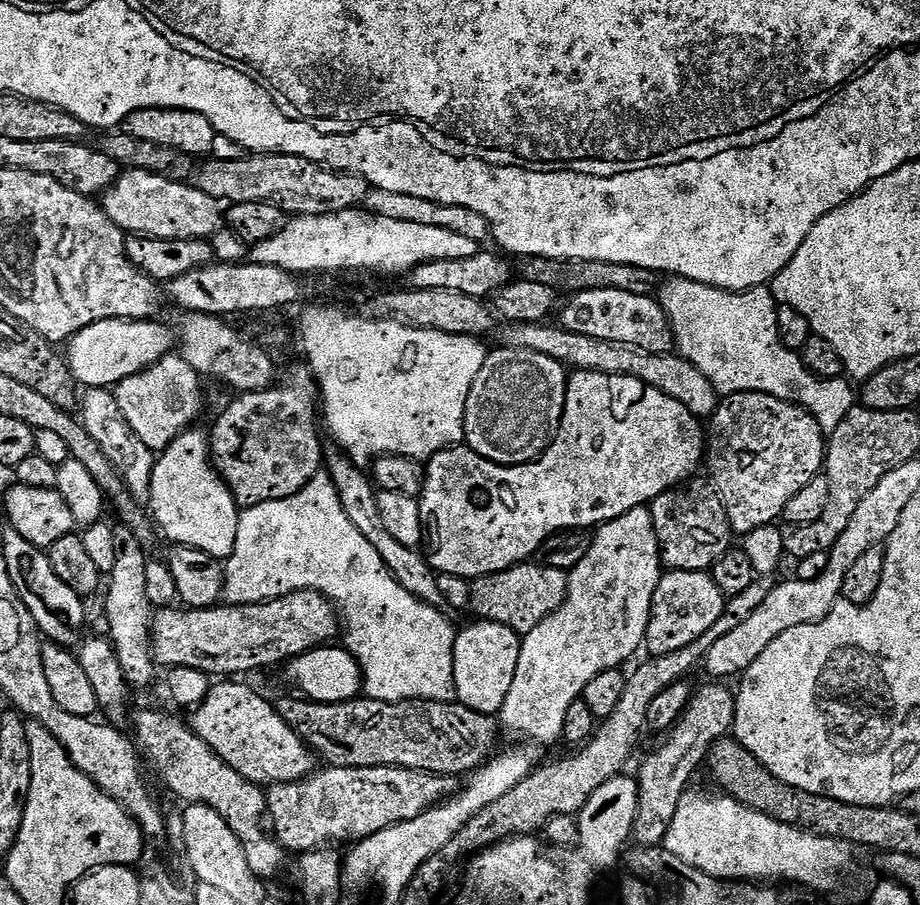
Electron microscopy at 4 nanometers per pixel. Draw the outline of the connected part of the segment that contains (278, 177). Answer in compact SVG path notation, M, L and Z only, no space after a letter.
M265 152L263 154L241 154L234 161L220 161L213 158L205 159L203 162L197 163L200 164L196 168L196 173L190 177L190 183L192 187L202 190L202 194L206 194L214 201L225 202L229 205L240 204L240 203L270 203L274 207L278 207L287 214L289 217L293 216L317 216L318 214L334 214L335 212L341 212L347 208L355 208L357 206L363 205L365 197L368 196L370 191L370 185L368 181L363 180L361 176L350 176L346 172L337 172L330 168L325 168L321 165L315 164L312 160L307 160L301 156L287 156L281 152Z

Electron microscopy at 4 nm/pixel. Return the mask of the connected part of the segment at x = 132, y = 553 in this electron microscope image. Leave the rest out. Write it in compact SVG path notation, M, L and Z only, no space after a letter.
M123 526L113 527L114 534L114 570L110 573L109 582L106 584L106 592L108 588L108 601L104 604L104 612L108 615L108 632L107 635L112 641L112 647L118 654L118 662L122 666L122 674L128 679L129 685L133 689L144 688L156 676L158 665L152 658L152 645L150 643L150 625L154 615L154 609L148 603L146 598L146 566L149 557L144 556L145 549L142 547L140 539Z

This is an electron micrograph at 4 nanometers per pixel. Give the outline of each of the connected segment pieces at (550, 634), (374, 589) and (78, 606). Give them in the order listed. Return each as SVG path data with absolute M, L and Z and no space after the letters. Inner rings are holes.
M647 507L630 510L626 514L622 514L622 518L614 518L610 522L599 525L591 533L590 537L591 540L586 556L580 562L573 565L568 572L568 593L560 608L550 613L541 624L534 626L534 630L523 633L520 642L520 653L518 654L518 670L514 670L514 682L510 682L510 694L506 694L506 702L500 707L498 713L499 723L502 725L505 733L513 732L516 736L525 736L526 739L537 740L540 744L552 744L555 740L559 741L564 735L566 710L570 708L574 701L583 697L590 678L598 678L598 674L602 674L611 668L620 668L623 665L623 660L630 659L644 644L644 635L648 629L648 618L652 609L652 595L662 575L660 547L658 546L651 511Z
M320 471L305 488L298 490L298 494L294 494L290 498L282 498L274 502L262 502L253 508L243 509L238 522L238 534L234 542L234 550L229 554L223 569L223 599L228 604L261 604L267 600L282 598L286 594L301 592L302 590L321 592L326 599L332 601L339 612L338 620L342 625L342 636L344 632L343 647L347 648L348 653L360 663L362 692L367 699L381 700L382 702L398 702L399 700L443 700L452 702L456 700L454 642L456 641L457 629L452 628L451 622L444 617L445 613L441 609L432 608L426 602L414 598L414 594L410 594L410 590L402 590L402 586L398 586L398 582L392 577L390 570L382 562L382 558L378 558L378 550L374 550L374 546L370 546L370 542L366 542L366 538L362 538L362 534L358 534L358 530L354 530L354 522L350 522L350 518L346 518L346 514L342 510L342 502L334 490L327 471Z
M11 530L5 532L2 554L8 563L8 573L16 587L16 593L20 595L20 601L24 603L28 613L32 615L32 621L51 643L75 645L76 635L84 624L85 601L74 590L70 590L70 586L66 586L66 582L58 578L58 574L54 574L54 566L50 566L47 551L26 542L22 534Z

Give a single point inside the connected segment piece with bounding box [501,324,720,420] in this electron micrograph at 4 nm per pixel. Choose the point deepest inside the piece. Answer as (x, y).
(677, 378)

